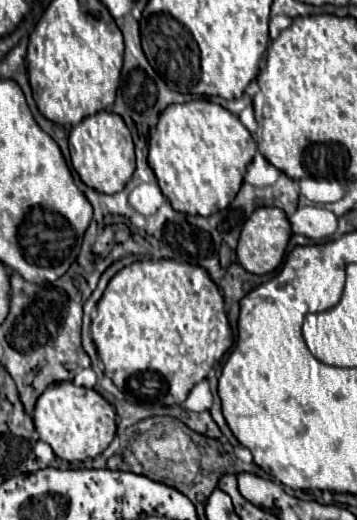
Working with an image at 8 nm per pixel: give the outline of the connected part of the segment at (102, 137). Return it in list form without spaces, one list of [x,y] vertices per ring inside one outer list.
[[[99,111],[95,115],[89,115],[77,127],[73,127],[69,135],[69,151],[73,169],[79,173],[83,183],[107,195],[119,193],[135,171],[135,151],[131,131],[127,129],[125,121],[111,111]]]

